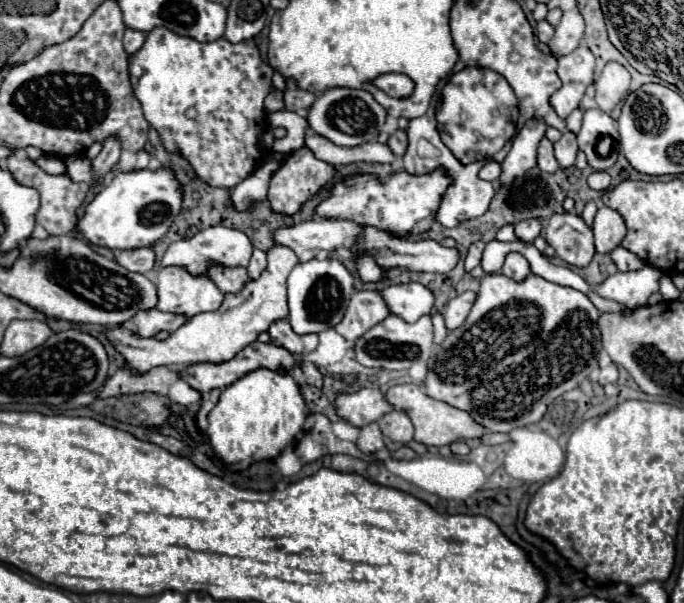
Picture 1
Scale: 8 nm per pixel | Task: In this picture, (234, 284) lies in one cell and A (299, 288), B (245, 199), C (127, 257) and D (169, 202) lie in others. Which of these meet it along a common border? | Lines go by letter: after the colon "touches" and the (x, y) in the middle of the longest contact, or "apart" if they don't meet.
A: apart
B: apart
C: apart
D: apart

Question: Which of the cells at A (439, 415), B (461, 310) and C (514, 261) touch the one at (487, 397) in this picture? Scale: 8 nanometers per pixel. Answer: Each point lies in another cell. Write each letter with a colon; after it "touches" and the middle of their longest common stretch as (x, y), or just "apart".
A: touches (456, 408)
B: touches (468, 314)
C: touches (514, 278)

